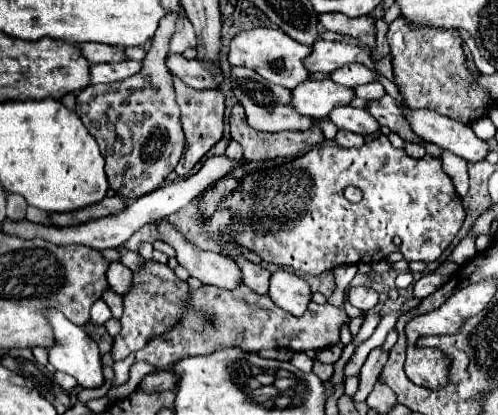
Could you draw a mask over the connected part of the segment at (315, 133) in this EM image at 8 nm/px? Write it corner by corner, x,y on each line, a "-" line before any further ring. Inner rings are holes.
236,104
230,114
230,132
244,150
244,160
268,160
280,156
296,156
324,142
320,128
310,128
306,132
258,132
248,126
242,104

